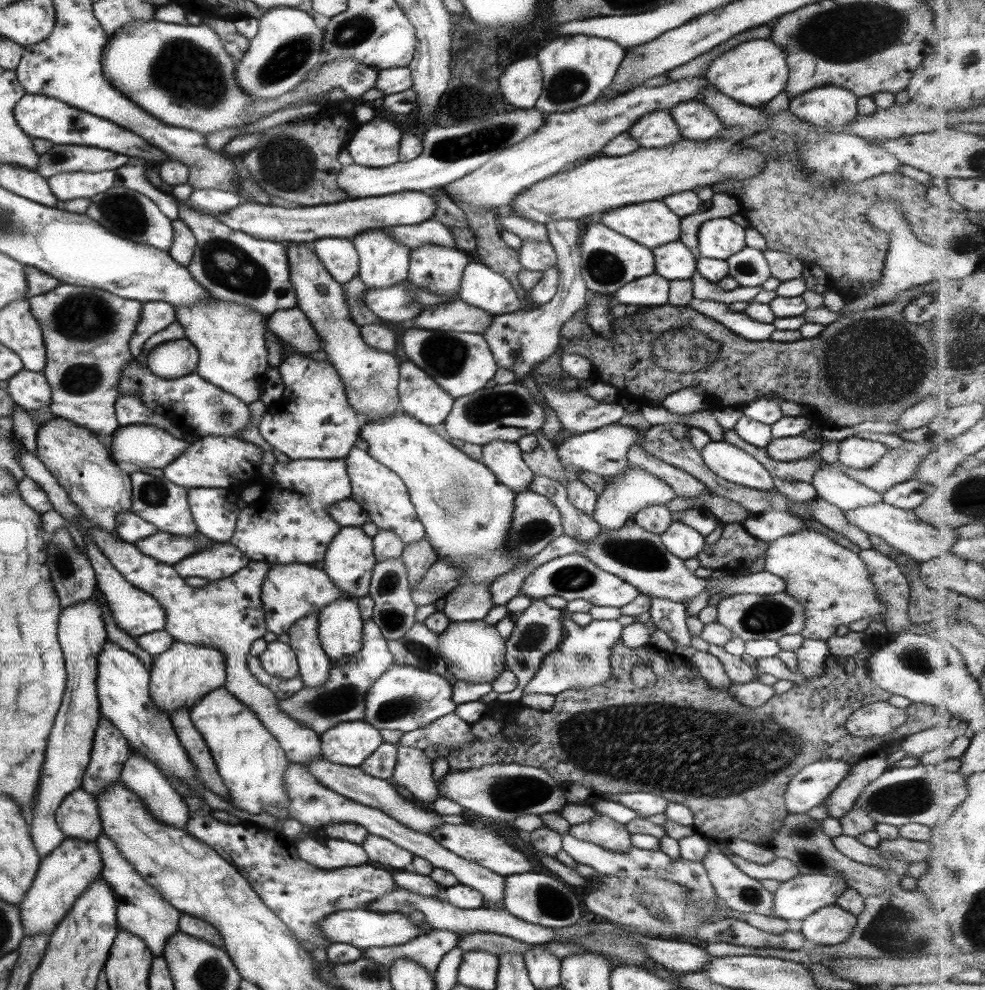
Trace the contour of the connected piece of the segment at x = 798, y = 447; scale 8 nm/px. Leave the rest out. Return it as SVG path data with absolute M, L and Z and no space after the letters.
M805 435L773 438L766 447L768 456L778 462L790 462L808 457L822 448L822 440L814 442Z

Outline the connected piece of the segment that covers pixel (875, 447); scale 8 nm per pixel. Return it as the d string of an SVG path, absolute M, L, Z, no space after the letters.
M858 437L840 441L839 462L854 470L866 470L874 466L889 451L883 443Z

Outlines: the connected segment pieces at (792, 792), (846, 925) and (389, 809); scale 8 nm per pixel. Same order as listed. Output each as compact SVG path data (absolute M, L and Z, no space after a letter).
M822 760L805 766L788 782L784 794L789 814L804 814L823 804L836 790L836 786L846 778L852 765L836 760Z
M838 905L819 908L802 922L800 932L809 945L834 946L850 938L857 916Z
M312 759L312 761L308 761L308 763L302 765L304 765L304 768L306 768L312 776L318 778L318 782L320 782L322 786L358 804L381 810L381 812L384 812L387 816L394 818L397 822L404 824L404 826L416 832L430 834L432 829L446 824L442 816L436 814L436 812L430 812L430 807L402 797L402 795L394 789L390 780L382 780L368 776L360 767L334 764L328 762L326 759Z

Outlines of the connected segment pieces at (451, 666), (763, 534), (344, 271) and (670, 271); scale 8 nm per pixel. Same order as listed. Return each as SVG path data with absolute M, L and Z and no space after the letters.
M484 620L451 622L448 628L439 634L438 650L454 681L492 683L506 669L506 641L495 625L489 625Z
M770 510L764 513L753 513L741 522L748 534L766 543L784 535L808 529L806 522L796 515L786 511Z
M322 238L313 244L317 258L336 282L345 285L359 275L359 254L352 240Z
M680 241L652 249L655 274L668 280L691 280L697 272L697 259Z

